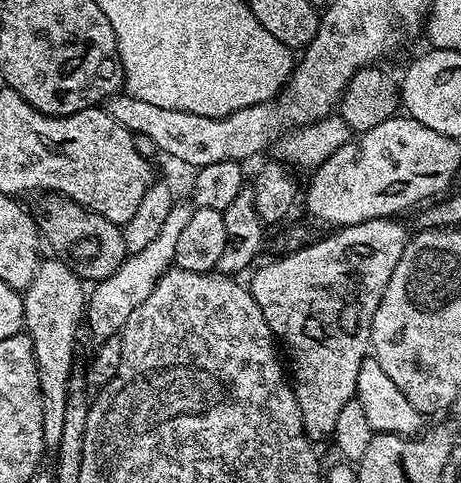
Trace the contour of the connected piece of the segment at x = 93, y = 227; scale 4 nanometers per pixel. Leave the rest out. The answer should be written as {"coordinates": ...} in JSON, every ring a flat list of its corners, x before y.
{"coordinates":[[45,195,41,199,35,208,40,236,44,244,46,241,53,248,52,256,64,261,82,282,96,283,107,279,122,265,127,256,122,226,111,223,111,219,103,219,103,215,86,209,69,197]]}

